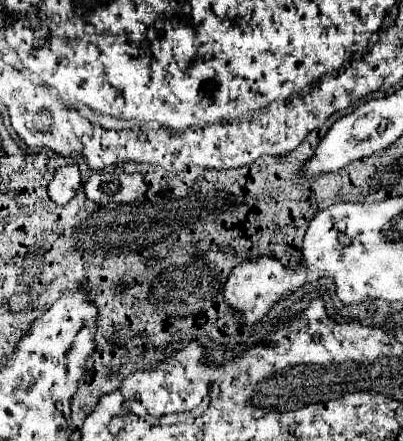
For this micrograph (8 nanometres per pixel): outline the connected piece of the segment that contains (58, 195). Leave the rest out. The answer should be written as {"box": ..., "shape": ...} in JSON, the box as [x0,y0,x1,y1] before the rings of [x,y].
{"box":[49,161,81,205],"shape":[[[75,161],[67,163],[65,167],[61,167],[55,177],[49,183],[49,197],[57,203],[57,205],[67,205],[77,189],[81,185],[81,173],[79,173],[79,165]]]}

